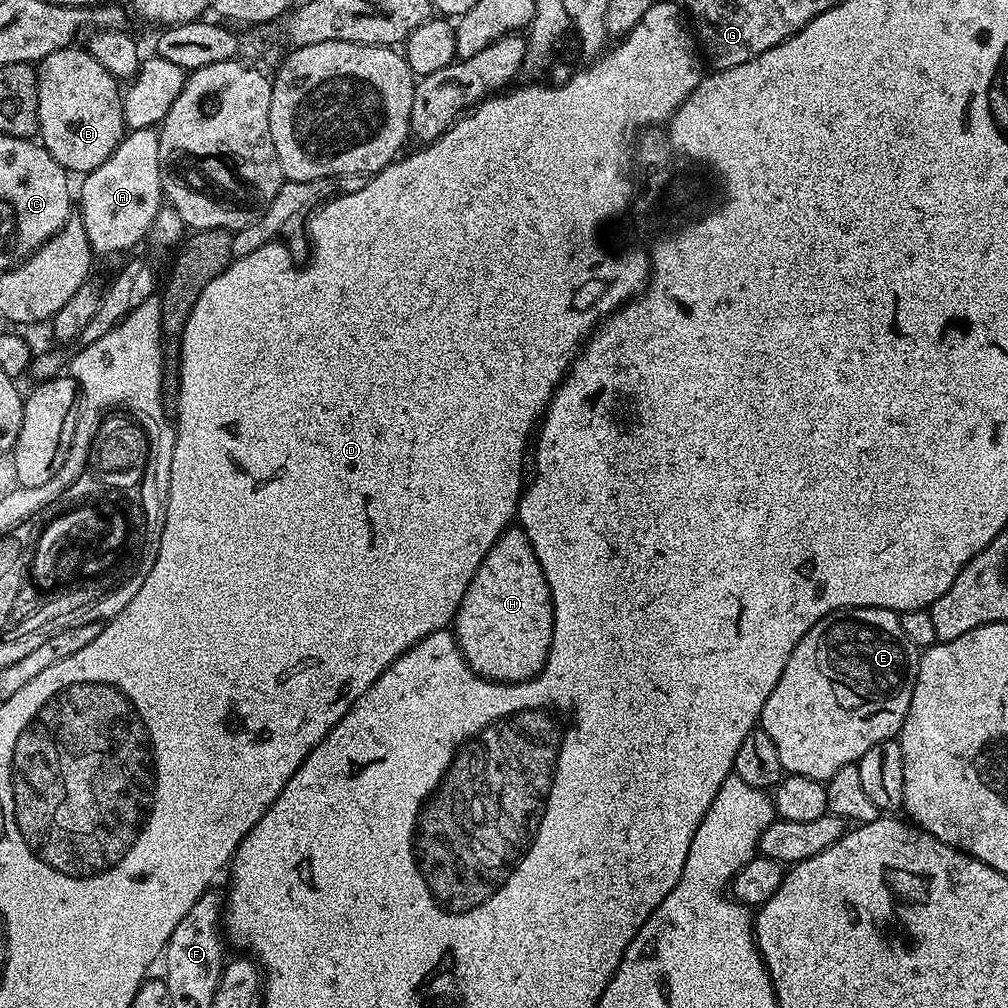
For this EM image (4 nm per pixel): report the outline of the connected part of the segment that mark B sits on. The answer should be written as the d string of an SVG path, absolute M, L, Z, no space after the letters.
M83 47L58 48L54 54L38 64L38 114L40 115L40 130L38 133L39 143L45 150L69 173L87 174L92 172L110 154L114 154L116 147L126 135L124 126L124 101L122 88L117 77L110 75Z

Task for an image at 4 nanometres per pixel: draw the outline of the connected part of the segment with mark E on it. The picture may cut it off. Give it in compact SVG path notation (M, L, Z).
M841 608L840 611L832 612L829 616L814 622L814 626L810 626L810 630L798 642L798 646L794 646L794 654L790 654L790 662L786 662L786 670L782 670L782 678L778 678L778 686L774 686L770 698L766 698L766 706L762 706L760 715L759 727L763 728L766 734L770 734L774 741L774 746L778 749L778 762L782 762L785 773L789 776L805 776L827 782L831 776L838 774L838 770L842 770L842 766L859 762L862 754L870 750L870 746L878 746L878 742L897 739L900 727L910 710L910 698L921 655L921 649L916 648L914 642L910 642L910 638L906 638L902 631L899 615L888 608Z

